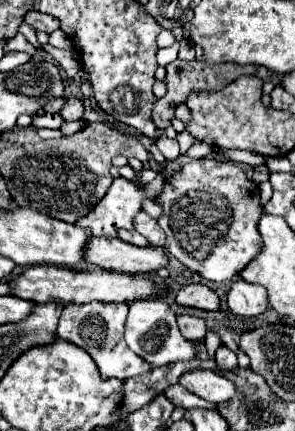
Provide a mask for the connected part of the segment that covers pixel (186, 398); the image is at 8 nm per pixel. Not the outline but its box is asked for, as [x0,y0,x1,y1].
[162,384,216,410]

